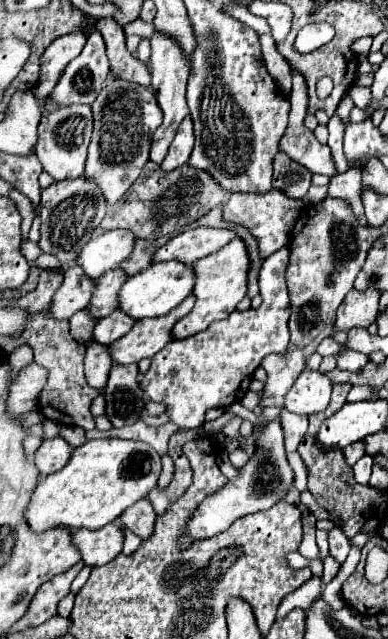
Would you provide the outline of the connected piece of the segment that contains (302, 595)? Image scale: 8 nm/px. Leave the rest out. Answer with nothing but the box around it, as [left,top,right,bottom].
[276,575,322,619]

